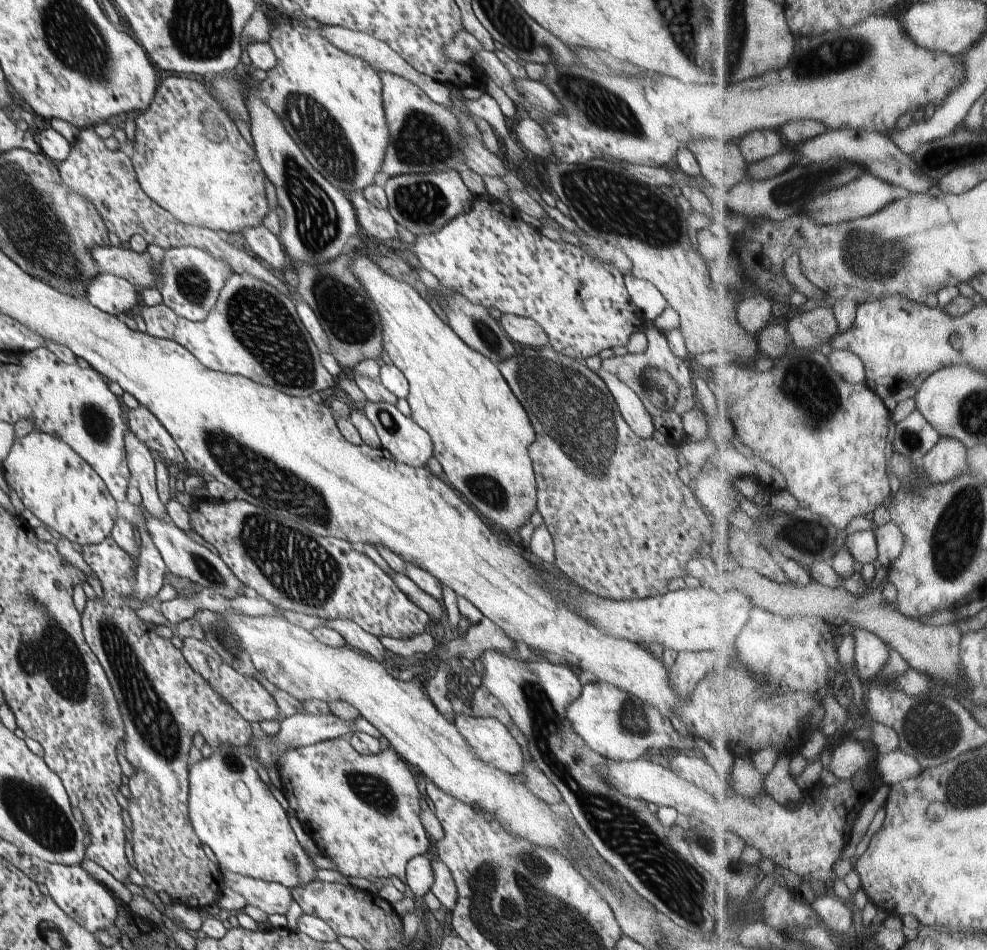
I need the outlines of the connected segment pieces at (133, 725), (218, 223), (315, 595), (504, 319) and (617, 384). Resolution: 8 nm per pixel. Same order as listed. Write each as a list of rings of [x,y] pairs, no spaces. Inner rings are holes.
[[[111,536],[106,537],[100,544],[82,546],[81,555],[86,561],[86,564],[92,568],[92,572],[96,574],[98,580],[100,580],[103,588],[102,597],[96,597],[93,600],[87,599],[86,601],[84,612],[81,614],[83,635],[85,636],[86,642],[93,650],[93,653],[96,655],[96,658],[100,661],[103,670],[106,671],[108,680],[112,685],[112,690],[116,695],[115,699],[118,701],[118,706],[120,707],[125,726],[125,738],[123,740],[124,748],[126,748],[126,756],[128,762],[130,762],[136,771],[132,778],[129,779],[128,786],[130,792],[132,793],[132,800],[129,800],[129,815],[134,828],[132,831],[134,841],[133,852],[138,867],[138,872],[140,872],[142,878],[146,880],[147,886],[150,887],[152,891],[157,893],[160,892],[160,890],[164,890],[166,894],[170,895],[170,898],[174,904],[186,905],[187,907],[197,910],[205,909],[207,906],[212,906],[217,902],[218,896],[220,896],[220,893],[226,886],[222,870],[219,868],[219,865],[210,861],[210,859],[206,857],[206,852],[204,852],[204,848],[202,848],[203,842],[196,834],[189,817],[189,755],[191,746],[193,745],[192,738],[194,738],[195,734],[202,734],[205,738],[205,742],[211,746],[212,750],[217,749],[222,745],[246,747],[253,738],[252,726],[247,720],[244,720],[244,718],[240,716],[240,713],[237,713],[234,708],[228,704],[228,702],[226,702],[222,697],[219,698],[219,694],[209,685],[209,683],[206,682],[206,680],[204,680],[204,678],[202,678],[202,676],[192,670],[192,667],[188,664],[188,662],[186,662],[182,651],[180,649],[176,649],[170,639],[163,638],[156,633],[156,630],[154,629],[156,625],[154,623],[142,621],[138,617],[138,614],[136,614],[135,610],[126,603],[128,596],[133,596],[136,582],[137,565],[134,564],[132,557],[119,547]]]
[[[168,76],[157,86],[156,94],[151,105],[147,111],[140,113],[140,116],[135,120],[135,124],[137,126],[136,134],[139,139],[136,142],[135,151],[131,159],[134,162],[135,172],[142,190],[144,190],[147,196],[156,202],[156,204],[159,204],[163,209],[172,213],[180,222],[186,223],[187,225],[204,227],[212,231],[224,230],[228,233],[242,233],[246,229],[260,225],[263,226],[265,216],[271,211],[269,202],[267,201],[267,178],[265,177],[265,172],[258,162],[254,148],[252,148],[249,142],[242,136],[234,118],[229,115],[229,112],[221,105],[221,102],[202,82],[194,80],[194,78],[186,78],[186,76]]]
[[[212,498],[194,499],[189,511],[189,521],[192,530],[218,550],[218,556],[236,576],[275,607],[303,612],[321,619],[352,621],[378,638],[412,638],[424,633],[428,622],[432,620],[425,610],[416,606],[416,603],[398,588],[391,576],[384,573],[380,566],[347,540],[310,534],[292,518],[278,518],[278,514],[270,514],[238,498],[226,502]]]
[[[502,315],[500,324],[507,337],[517,347],[542,348],[550,345],[547,332],[536,322],[528,317],[516,315]]]
[[[600,367],[597,375],[606,383],[609,391],[616,401],[617,408],[621,412],[626,424],[643,439],[650,439],[654,434],[653,418],[650,418],[649,410],[638,394],[630,390],[614,373],[604,367]]]

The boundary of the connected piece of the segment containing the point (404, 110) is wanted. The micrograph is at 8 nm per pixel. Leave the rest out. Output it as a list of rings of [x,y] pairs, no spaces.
[[[378,71],[383,84],[383,107],[389,124],[391,141],[386,149],[381,172],[384,178],[410,173],[439,173],[468,170],[461,145],[465,130],[452,109],[435,103],[426,93],[407,78],[386,71]]]

